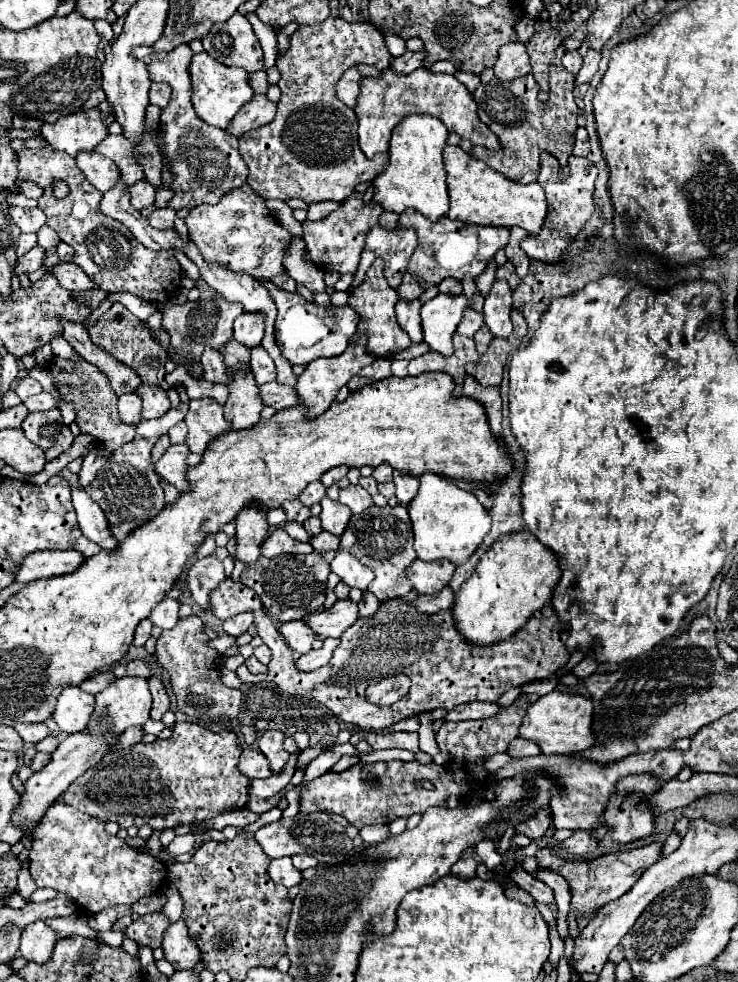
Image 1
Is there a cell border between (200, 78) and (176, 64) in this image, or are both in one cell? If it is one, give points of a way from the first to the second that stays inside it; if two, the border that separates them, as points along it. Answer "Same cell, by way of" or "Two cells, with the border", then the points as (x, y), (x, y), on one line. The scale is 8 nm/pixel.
Two cells, with the border (194, 53), (188, 71), (192, 84), (192, 103), (195, 112), (207, 124), (225, 129)

